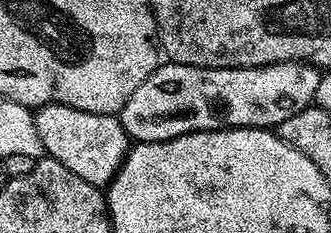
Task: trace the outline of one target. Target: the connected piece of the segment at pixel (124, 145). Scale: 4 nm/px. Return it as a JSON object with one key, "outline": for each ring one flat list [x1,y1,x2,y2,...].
{"outline":[[47,103,44,106,39,113,37,111,34,114,35,126,44,152,90,185,96,187,109,185,116,171,123,165,131,146,130,138,118,116,83,112,77,108,69,108,68,105,54,103]]}

